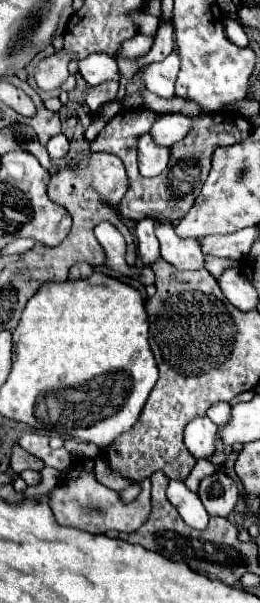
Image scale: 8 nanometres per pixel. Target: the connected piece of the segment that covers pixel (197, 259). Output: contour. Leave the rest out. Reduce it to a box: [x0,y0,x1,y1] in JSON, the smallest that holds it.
[156,220,204,270]

